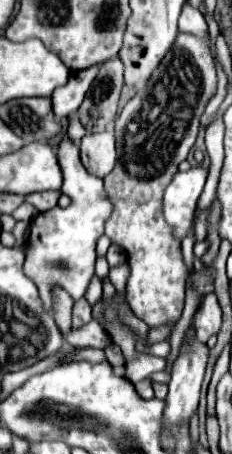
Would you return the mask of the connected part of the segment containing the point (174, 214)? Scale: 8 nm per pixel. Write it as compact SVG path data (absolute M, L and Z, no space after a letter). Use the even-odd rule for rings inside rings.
M194 165L188 171L178 171L164 191L162 215L174 229L174 237L178 241L184 241L192 231L196 205L202 195L206 177L208 169L204 169L202 165Z

